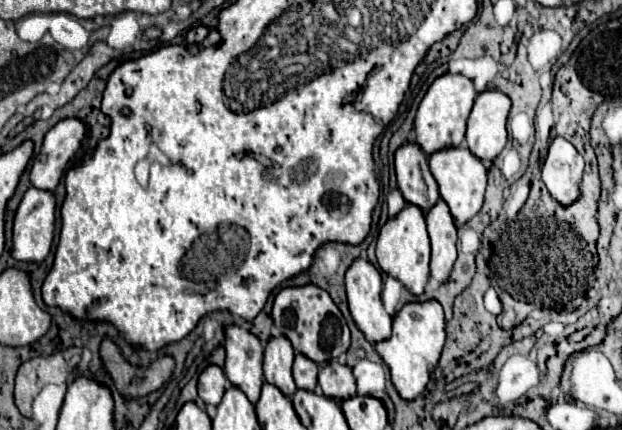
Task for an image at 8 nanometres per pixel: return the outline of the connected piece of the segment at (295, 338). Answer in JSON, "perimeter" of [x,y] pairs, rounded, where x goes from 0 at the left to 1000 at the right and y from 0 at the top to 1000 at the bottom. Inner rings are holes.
{"perimeter":[[[505,660],[476,665],[476,670],[453,670],[441,693],[437,716],[441,758],[450,777],[457,777],[476,819],[492,823],[505,842],[524,842],[527,833],[543,833],[563,805],[563,767],[556,744],[531,684]]]}

